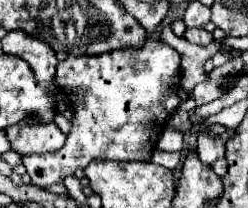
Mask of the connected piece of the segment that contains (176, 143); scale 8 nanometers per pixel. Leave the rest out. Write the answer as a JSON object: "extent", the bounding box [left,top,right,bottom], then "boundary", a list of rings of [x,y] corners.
{"extent":[158,127,184,153],"boundary":[[[166,127],[164,133],[162,133],[162,137],[160,137],[160,141],[158,141],[158,149],[160,151],[168,151],[168,153],[180,151],[182,149],[182,137],[184,135],[180,131]]]}

